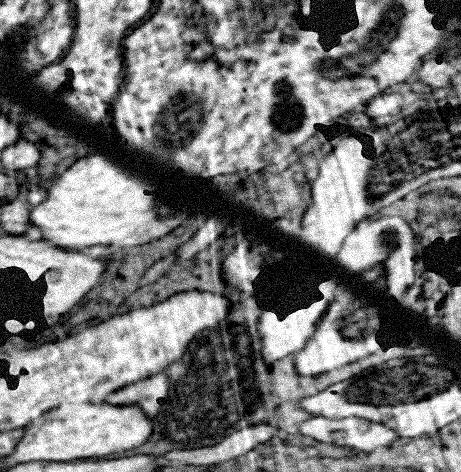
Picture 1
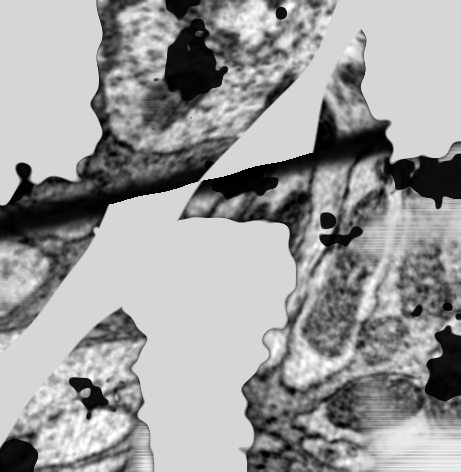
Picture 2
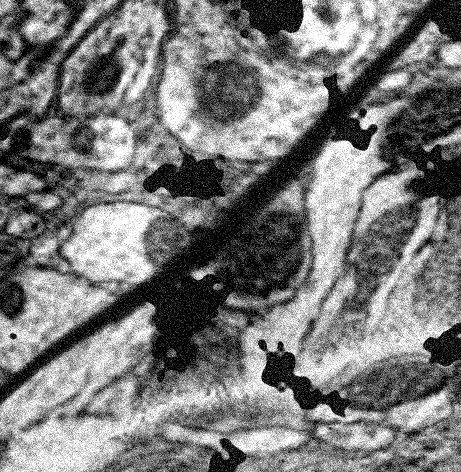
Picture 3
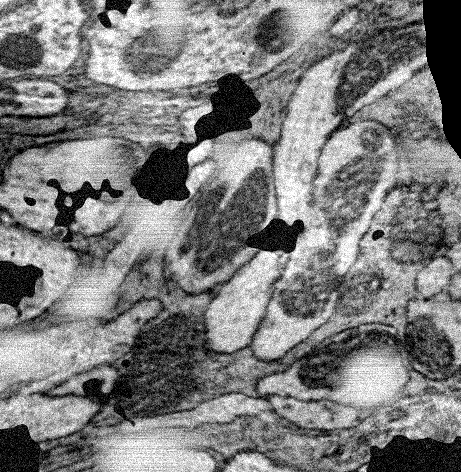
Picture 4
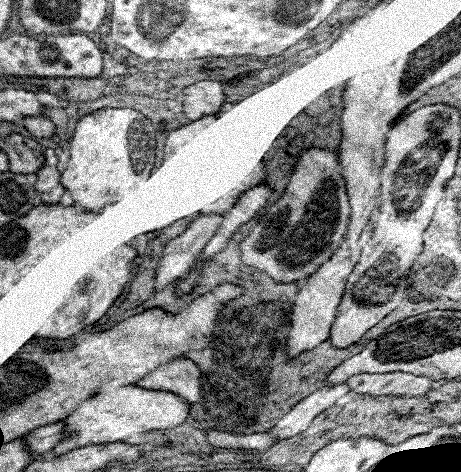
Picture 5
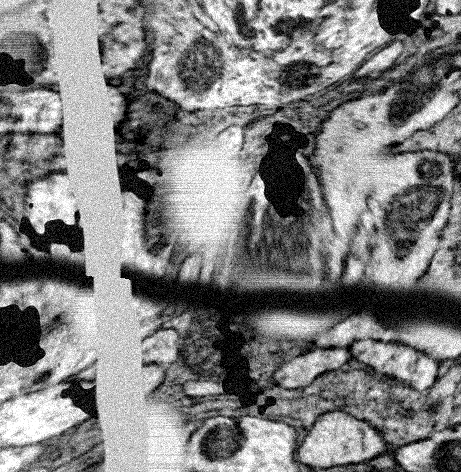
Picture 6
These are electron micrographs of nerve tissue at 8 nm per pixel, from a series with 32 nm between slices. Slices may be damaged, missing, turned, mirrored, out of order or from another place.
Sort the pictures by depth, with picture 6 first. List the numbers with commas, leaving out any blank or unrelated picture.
6, 5, 4, 3, 2, 1

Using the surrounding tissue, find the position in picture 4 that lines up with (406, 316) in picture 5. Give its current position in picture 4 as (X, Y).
(335, 332)

